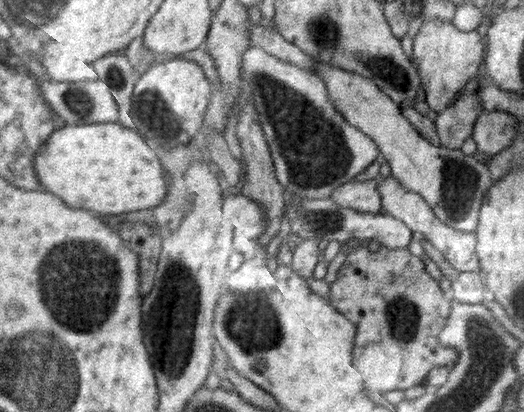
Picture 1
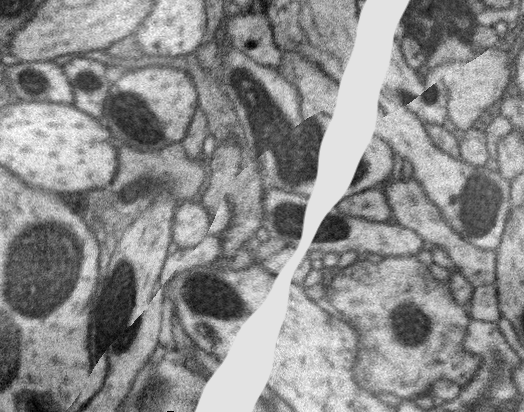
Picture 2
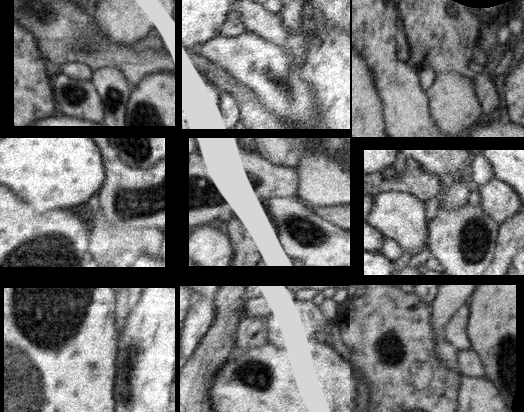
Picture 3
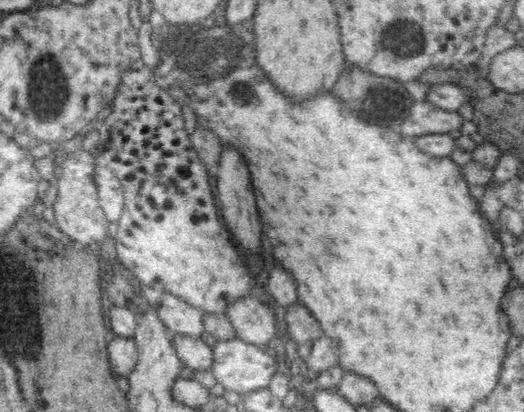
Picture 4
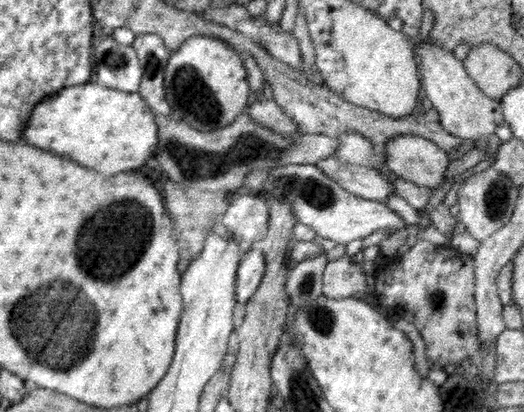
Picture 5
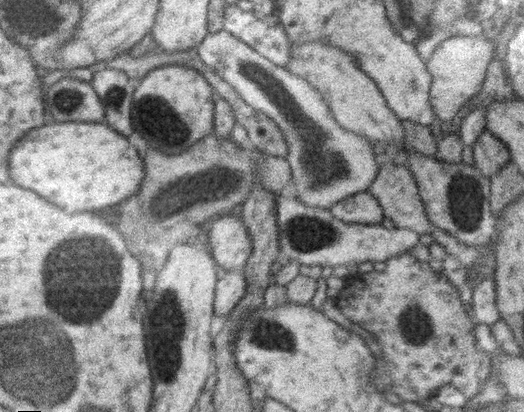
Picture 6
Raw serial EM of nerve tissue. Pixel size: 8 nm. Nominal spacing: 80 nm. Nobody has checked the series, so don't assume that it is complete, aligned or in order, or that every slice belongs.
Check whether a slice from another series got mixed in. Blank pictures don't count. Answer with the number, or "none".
4

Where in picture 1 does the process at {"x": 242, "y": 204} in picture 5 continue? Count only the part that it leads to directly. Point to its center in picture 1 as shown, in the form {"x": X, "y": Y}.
{"x": 242, "y": 220}

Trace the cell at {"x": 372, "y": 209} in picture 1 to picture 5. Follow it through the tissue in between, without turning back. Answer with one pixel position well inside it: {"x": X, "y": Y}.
{"x": 369, "y": 184}

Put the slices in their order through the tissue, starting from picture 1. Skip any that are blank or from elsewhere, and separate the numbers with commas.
1, 2, 6, 3, 5

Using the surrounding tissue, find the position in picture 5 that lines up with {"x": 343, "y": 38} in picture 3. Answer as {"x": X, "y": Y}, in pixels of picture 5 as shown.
{"x": 354, "y": 18}

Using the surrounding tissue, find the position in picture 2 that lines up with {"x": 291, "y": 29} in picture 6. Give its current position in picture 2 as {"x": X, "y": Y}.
{"x": 278, "y": 30}

